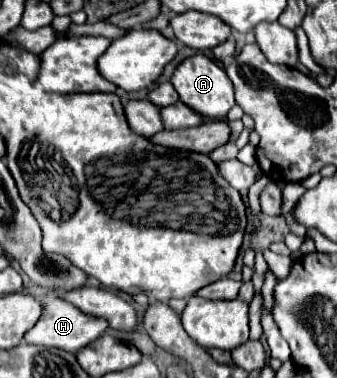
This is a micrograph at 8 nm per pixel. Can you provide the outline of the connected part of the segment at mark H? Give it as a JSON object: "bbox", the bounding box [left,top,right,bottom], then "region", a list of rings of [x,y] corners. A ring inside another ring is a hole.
{"bbox":[25,292,109,352],"region":[[[49,292],[43,300],[41,300],[45,312],[41,316],[41,320],[29,330],[29,334],[25,336],[25,340],[29,344],[41,344],[41,346],[53,346],[53,348],[65,348],[67,352],[77,352],[81,348],[85,348],[87,344],[91,344],[93,340],[97,340],[99,336],[105,334],[105,330],[109,328],[109,322],[103,318],[95,318],[89,314],[83,314],[79,308],[75,308],[73,304],[61,300],[59,296],[55,296],[53,292]]]}

